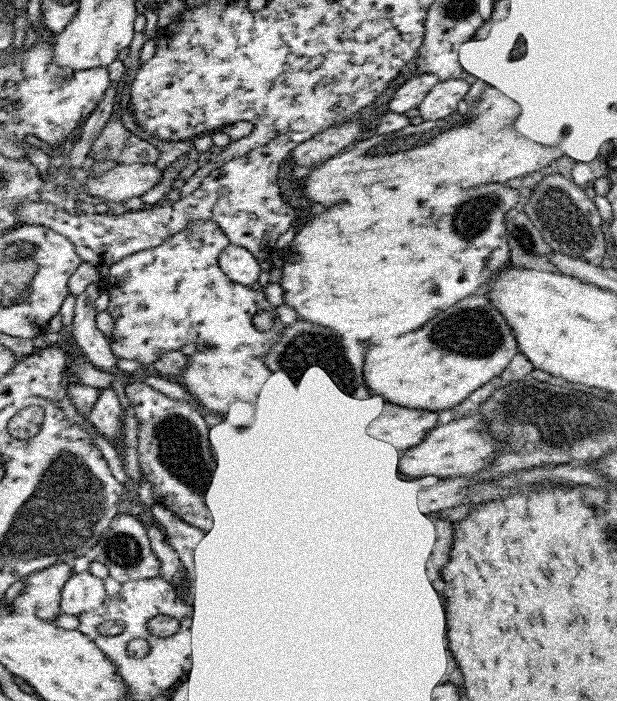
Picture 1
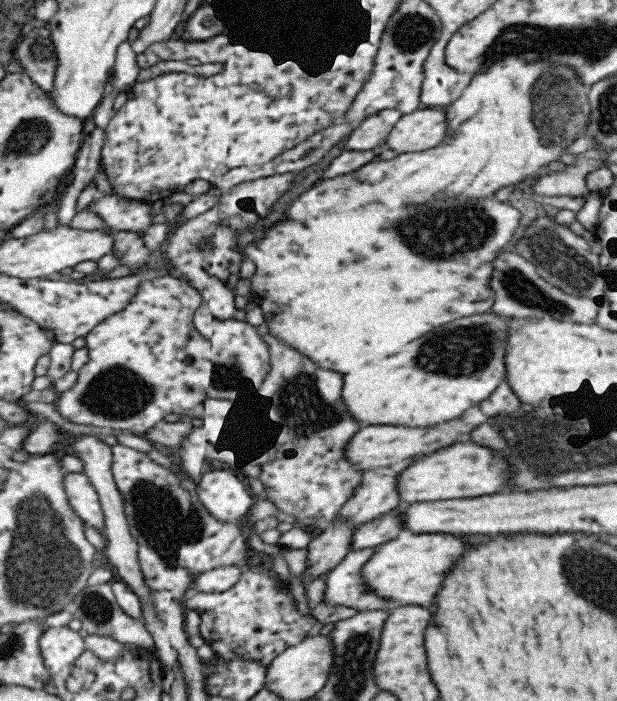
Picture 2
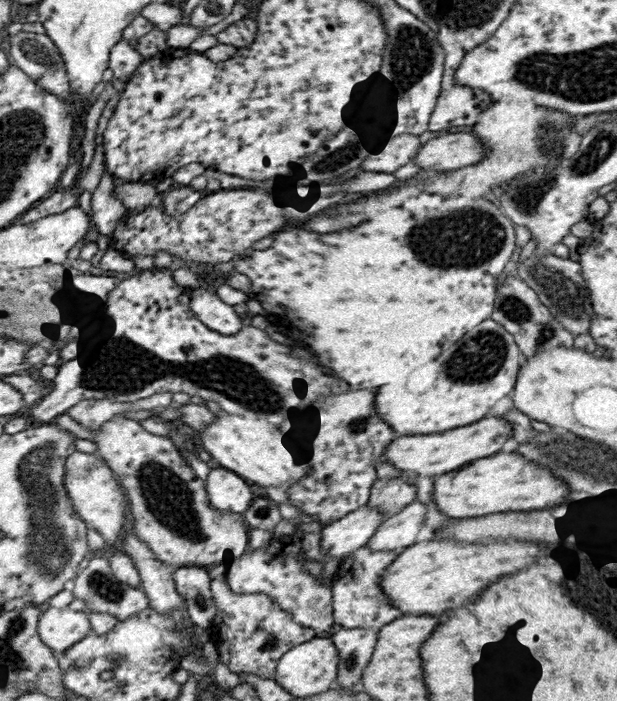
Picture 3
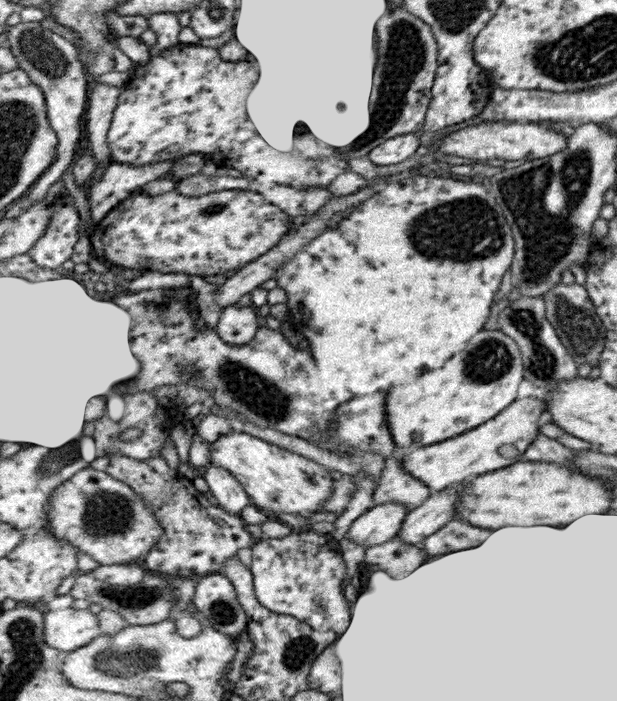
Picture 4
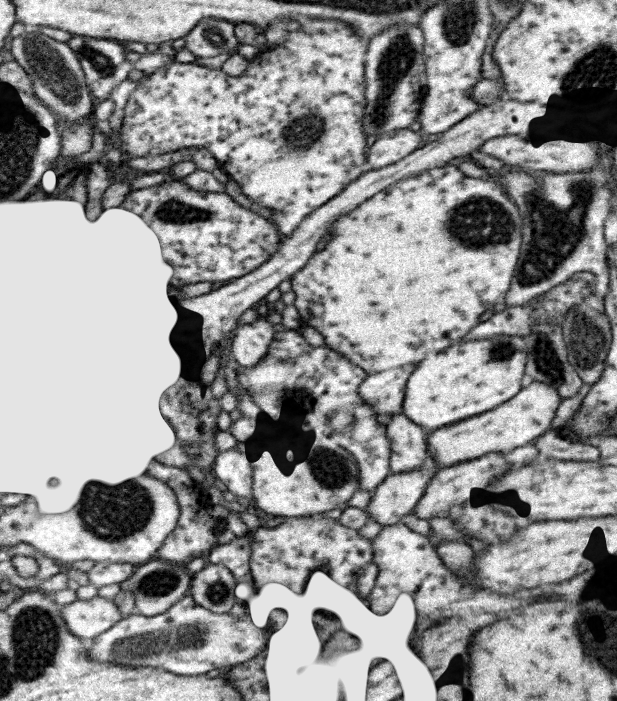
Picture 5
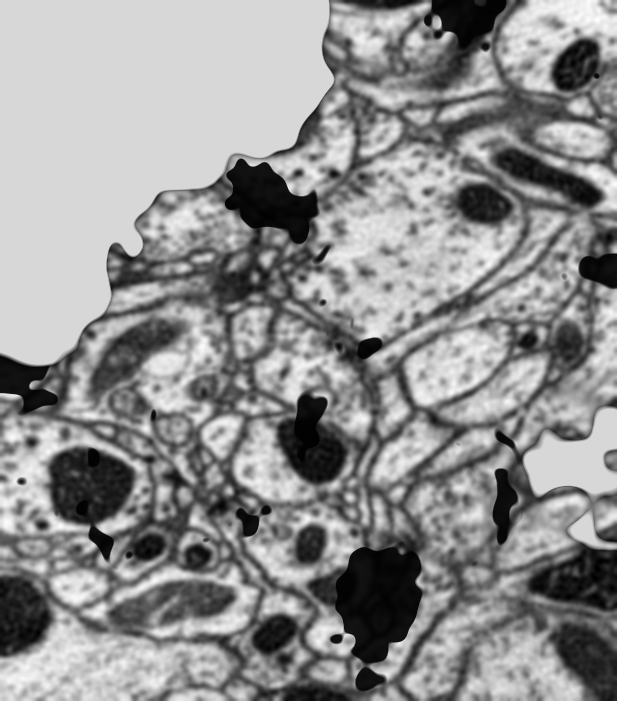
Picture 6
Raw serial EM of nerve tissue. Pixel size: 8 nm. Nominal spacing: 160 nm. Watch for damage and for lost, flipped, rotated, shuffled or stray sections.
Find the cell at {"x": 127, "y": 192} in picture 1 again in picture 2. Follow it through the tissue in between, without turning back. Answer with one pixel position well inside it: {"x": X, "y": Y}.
{"x": 50, "y": 252}

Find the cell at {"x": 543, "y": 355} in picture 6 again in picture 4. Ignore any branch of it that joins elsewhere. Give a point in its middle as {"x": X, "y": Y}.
{"x": 446, "y": 465}

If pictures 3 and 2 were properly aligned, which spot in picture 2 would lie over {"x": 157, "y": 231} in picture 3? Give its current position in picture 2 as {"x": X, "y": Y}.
{"x": 161, "y": 243}

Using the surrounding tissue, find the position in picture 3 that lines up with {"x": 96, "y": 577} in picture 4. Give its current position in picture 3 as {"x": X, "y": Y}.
{"x": 97, "y": 566}

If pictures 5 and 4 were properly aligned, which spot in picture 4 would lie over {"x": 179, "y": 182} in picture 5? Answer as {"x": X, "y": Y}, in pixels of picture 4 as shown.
{"x": 178, "y": 176}

